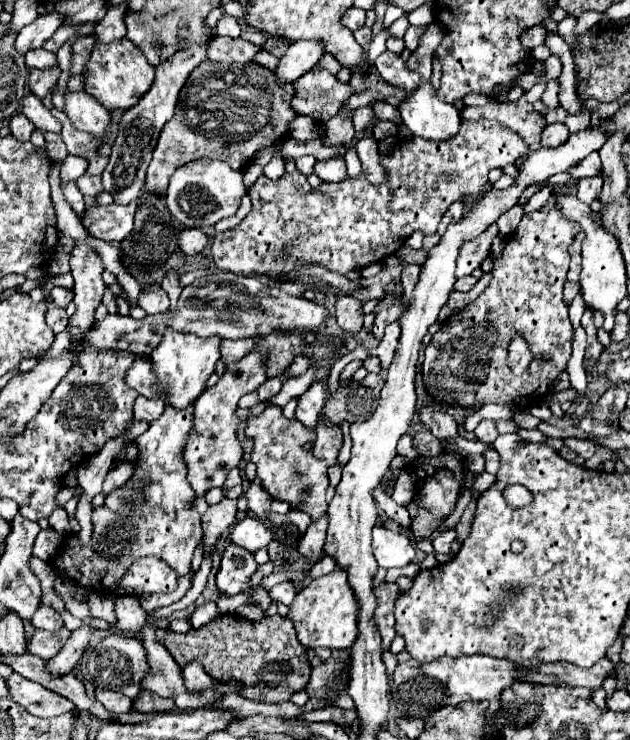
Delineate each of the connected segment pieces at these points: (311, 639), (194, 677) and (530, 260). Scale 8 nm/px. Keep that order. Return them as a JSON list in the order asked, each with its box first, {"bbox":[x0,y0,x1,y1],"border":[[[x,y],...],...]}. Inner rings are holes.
[{"bbox":[288,568,358,648],"border":[[[336,568],[334,572],[316,578],[310,586],[300,590],[290,606],[288,618],[294,622],[298,640],[306,648],[352,648],[354,640],[358,638],[358,598],[354,596],[350,582],[346,582],[346,568]]]},{"bbox":[182,662,217,691],"border":[[[198,662],[188,664],[182,670],[182,676],[184,676],[184,684],[189,691],[206,690],[217,685],[216,680],[212,680]]]},{"bbox":[424,194,582,410],"border":[[[552,194],[550,200],[534,212],[528,212],[522,216],[520,226],[516,232],[508,238],[508,246],[494,262],[492,268],[492,282],[488,288],[464,310],[454,312],[442,328],[432,336],[432,342],[424,350],[424,388],[430,394],[430,398],[436,404],[442,404],[444,408],[464,408],[464,410],[478,410],[484,404],[502,404],[510,408],[526,408],[538,400],[542,400],[550,392],[550,384],[558,378],[560,372],[566,370],[568,358],[572,354],[572,324],[568,320],[568,306],[562,300],[562,288],[566,282],[568,274],[568,264],[570,264],[570,254],[568,246],[576,238],[576,234],[582,230],[578,224],[566,220],[562,212],[556,208],[556,198],[558,194]],[[514,332],[520,332],[532,352],[534,360],[528,366],[528,370],[520,376],[512,374],[510,368],[506,366],[506,346],[510,342],[510,336]]]}]

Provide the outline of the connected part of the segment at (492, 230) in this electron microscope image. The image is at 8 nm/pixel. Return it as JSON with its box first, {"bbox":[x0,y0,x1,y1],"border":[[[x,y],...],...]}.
{"bbox":[456,224,498,278],"border":[[[490,224],[490,228],[486,228],[486,232],[478,234],[474,240],[468,240],[462,248],[460,248],[460,256],[456,260],[456,276],[462,278],[466,274],[472,274],[474,268],[478,268],[490,254],[492,248],[492,240],[498,236],[498,226]]]}

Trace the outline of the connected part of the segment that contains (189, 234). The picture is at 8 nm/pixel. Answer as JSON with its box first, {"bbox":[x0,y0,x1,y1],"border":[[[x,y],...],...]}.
{"bbox":[180,228,208,256],"border":[[[188,228],[180,234],[180,248],[184,250],[184,254],[190,254],[190,256],[200,254],[204,252],[206,244],[208,244],[208,236],[200,228]]]}

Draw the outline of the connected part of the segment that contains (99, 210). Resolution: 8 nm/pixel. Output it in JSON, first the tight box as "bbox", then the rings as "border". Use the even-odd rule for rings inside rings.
{"bbox":[84,202,136,244],"border":[[[130,202],[128,206],[120,204],[108,204],[108,206],[90,206],[84,214],[84,228],[110,244],[118,244],[134,224],[134,212],[136,202]]]}

